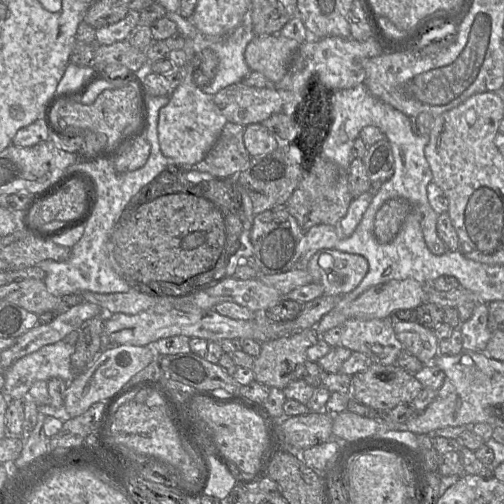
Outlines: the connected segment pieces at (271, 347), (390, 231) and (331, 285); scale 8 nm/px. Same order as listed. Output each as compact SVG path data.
M305 329L261 343L260 354L254 358L252 368L255 381L269 388L284 389L290 382L302 379L307 361L307 349L316 344L317 341L318 336L315 330Z
M393 198L386 201L375 216L374 235L376 240L380 244L393 241L412 209L412 204L405 198Z
M335 248L319 250L307 266L307 271L312 276L312 283L320 283L323 286L324 295L330 296L343 296L353 291L366 276L368 269L369 263L365 257Z

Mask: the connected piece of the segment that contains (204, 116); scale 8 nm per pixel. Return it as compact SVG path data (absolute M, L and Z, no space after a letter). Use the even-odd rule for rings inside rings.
M184 70L181 84L171 94L169 102L159 111L158 140L162 154L171 162L193 165L205 158L220 136L227 119L213 101L193 81L192 70Z

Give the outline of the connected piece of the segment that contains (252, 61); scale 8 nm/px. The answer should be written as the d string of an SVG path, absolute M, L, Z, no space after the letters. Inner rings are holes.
M280 33L254 36L246 47L244 58L251 71L262 73L271 84L276 84L285 76L299 45Z

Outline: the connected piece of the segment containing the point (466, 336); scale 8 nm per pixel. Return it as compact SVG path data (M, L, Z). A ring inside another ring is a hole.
M478 302L472 316L460 324L463 350L485 352L492 332L488 327L488 303Z

